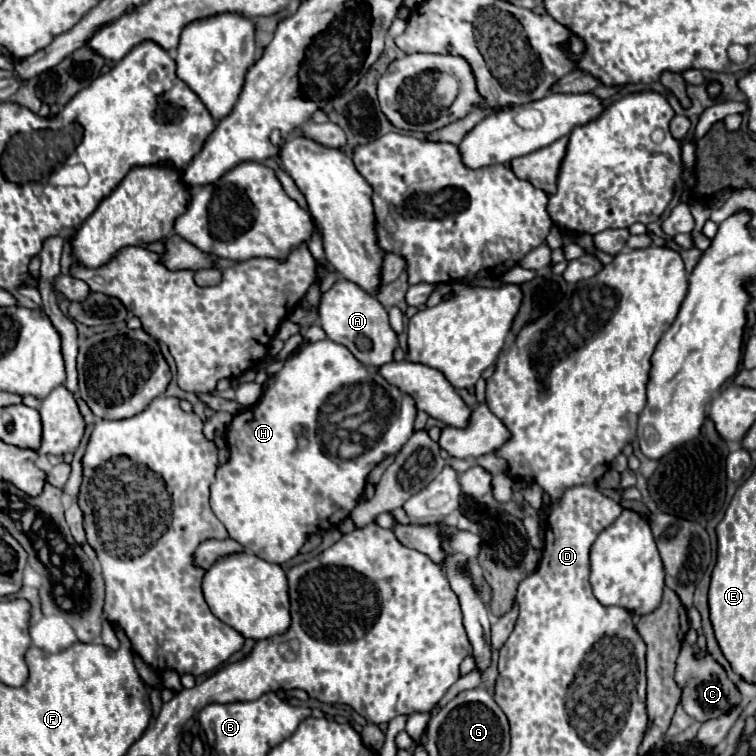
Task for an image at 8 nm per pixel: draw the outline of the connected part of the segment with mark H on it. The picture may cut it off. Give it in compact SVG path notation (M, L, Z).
M328 338L320 340L320 342L306 342L306 344L302 344L302 348L294 356L290 356L284 362L282 370L274 376L274 380L270 382L268 390L262 394L260 402L252 410L240 412L240 414L236 414L232 418L232 422L228 426L230 458L228 458L228 462L224 466L218 468L216 480L210 486L210 506L212 506L212 512L226 526L230 538L236 540L244 550L254 552L258 558L262 558L266 562L284 564L284 562L288 562L290 558L294 558L298 554L298 550L302 548L302 544L306 542L306 538L310 534L318 532L322 526L336 526L344 518L350 516L350 512L360 502L360 494L364 492L364 484L366 484L368 472L382 458L386 458L390 454L396 454L406 444L408 436L412 436L412 432L414 432L414 418L416 418L414 400L408 394L402 394L396 386L388 384L380 374L376 374L374 370L370 370L364 364L360 364L346 346L336 344L336 342L332 342Z

